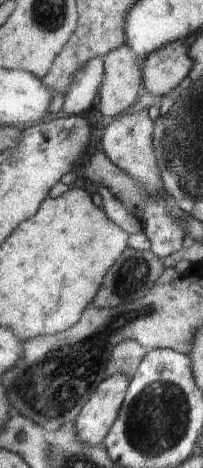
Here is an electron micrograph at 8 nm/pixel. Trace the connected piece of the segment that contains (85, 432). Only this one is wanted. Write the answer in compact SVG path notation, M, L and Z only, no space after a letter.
M125 373L106 376L105 380L97 386L96 392L90 396L73 422L77 440L87 446L99 446L111 430L111 426L121 410L121 404L127 394L130 376Z

